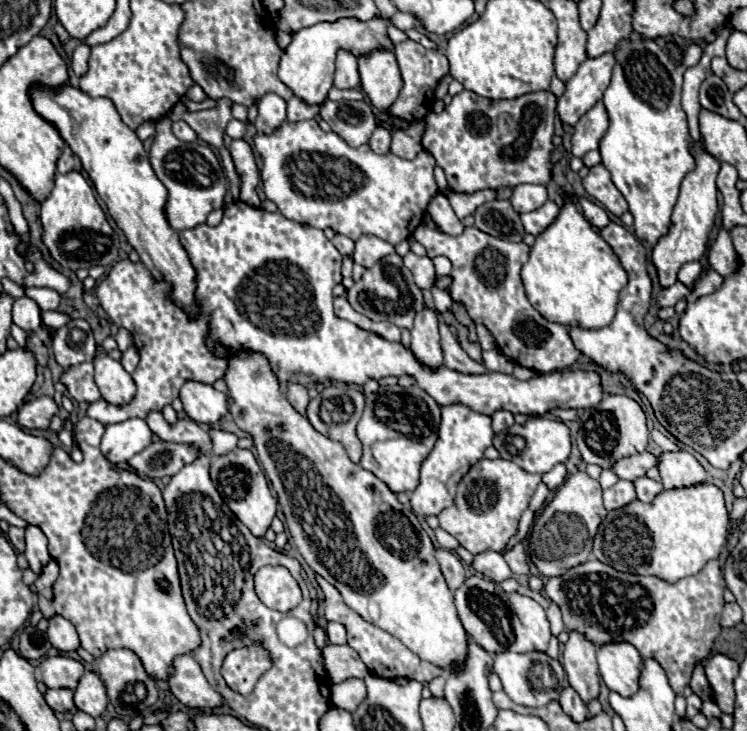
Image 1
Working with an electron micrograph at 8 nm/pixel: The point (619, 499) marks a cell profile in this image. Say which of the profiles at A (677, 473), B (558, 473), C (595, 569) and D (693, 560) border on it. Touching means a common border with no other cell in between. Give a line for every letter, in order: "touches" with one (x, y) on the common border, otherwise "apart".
A: apart
B: apart
C: apart
D: touches (622, 505)

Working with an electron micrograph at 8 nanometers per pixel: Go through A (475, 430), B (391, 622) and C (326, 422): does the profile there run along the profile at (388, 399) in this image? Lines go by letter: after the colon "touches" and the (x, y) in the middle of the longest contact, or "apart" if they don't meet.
A: touches (429, 452)
B: touches (377, 478)
C: touches (356, 430)

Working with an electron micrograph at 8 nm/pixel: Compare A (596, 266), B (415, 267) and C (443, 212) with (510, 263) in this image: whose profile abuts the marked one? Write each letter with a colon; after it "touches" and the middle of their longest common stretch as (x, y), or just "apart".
A: touches (529, 299)
B: touches (449, 282)
C: touches (448, 233)

